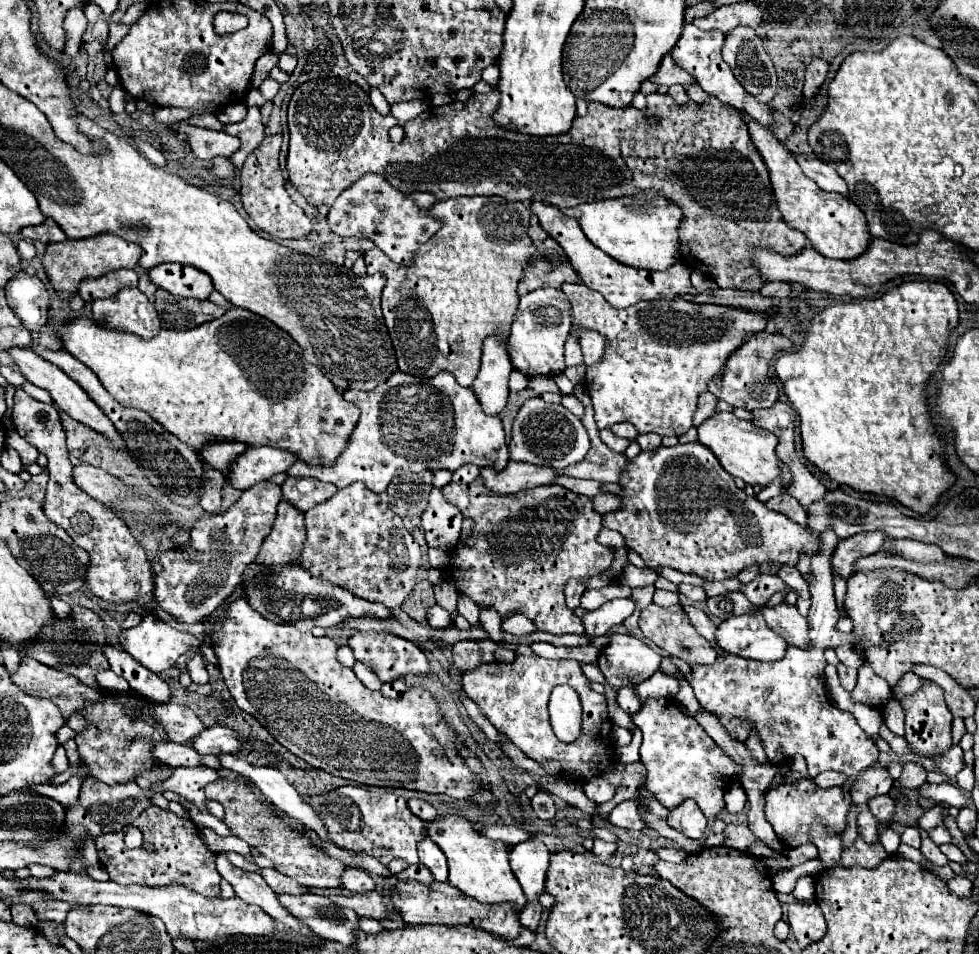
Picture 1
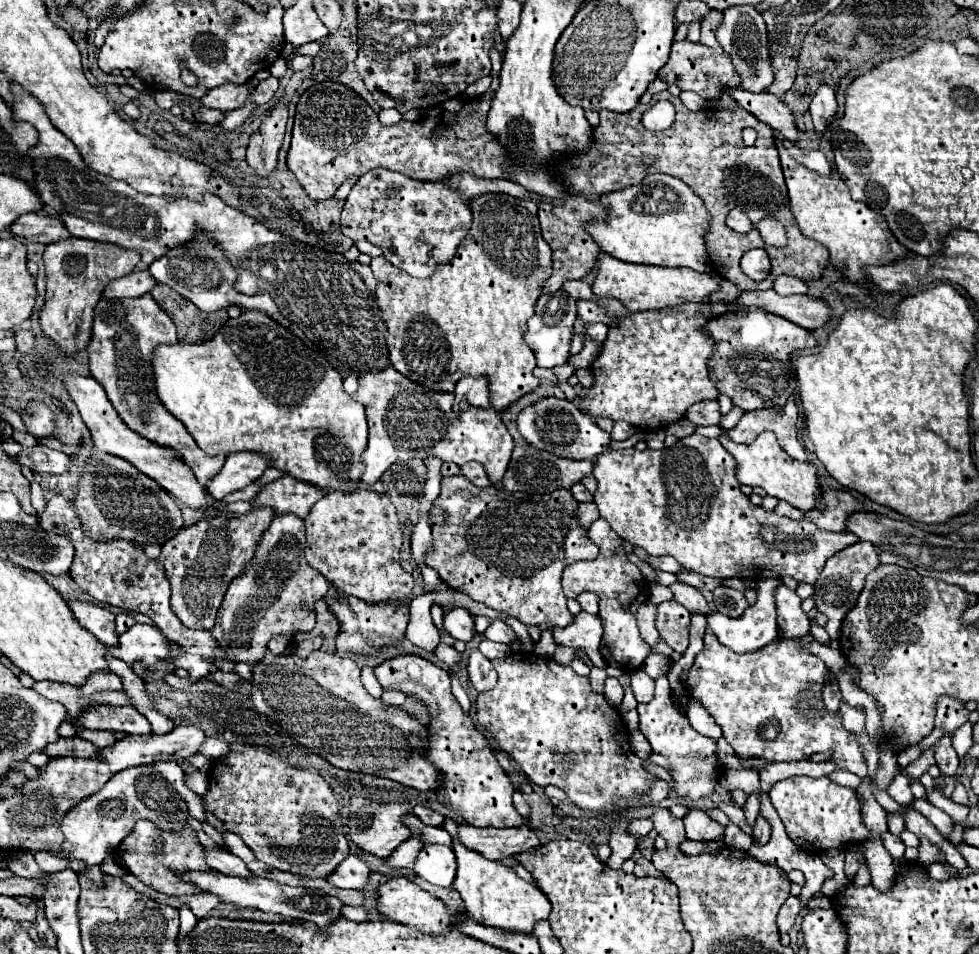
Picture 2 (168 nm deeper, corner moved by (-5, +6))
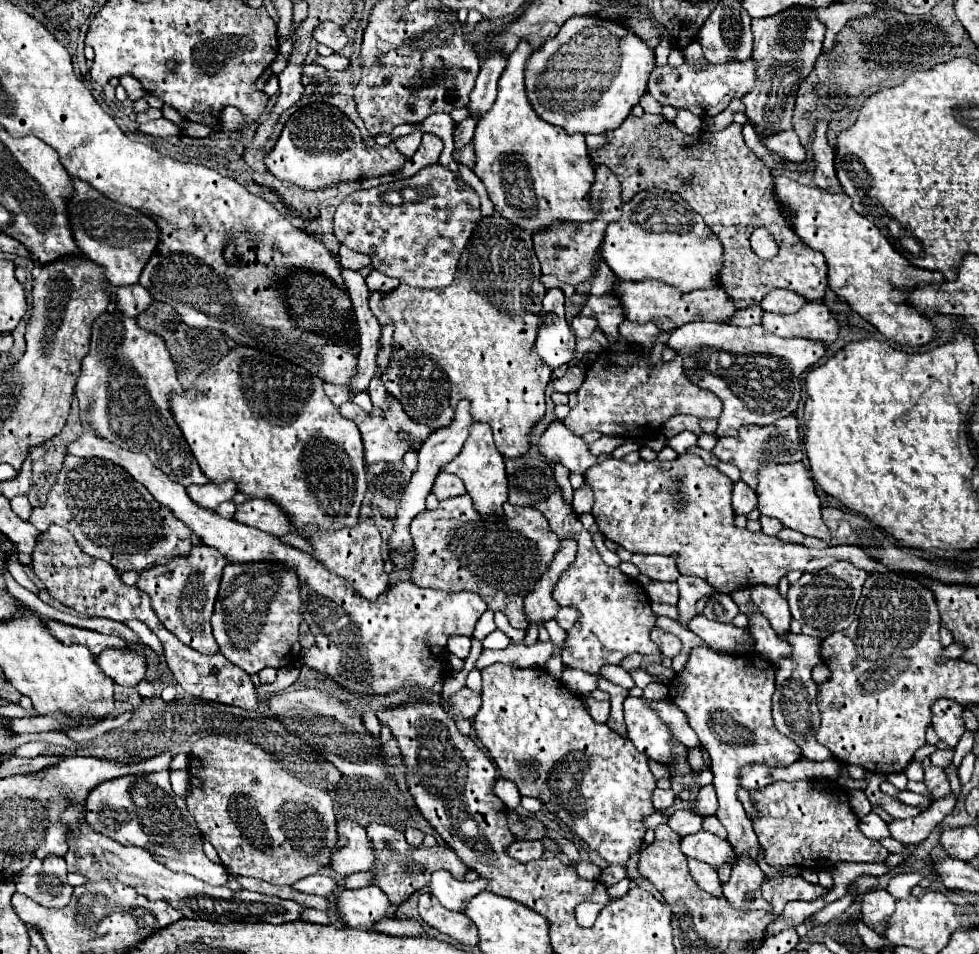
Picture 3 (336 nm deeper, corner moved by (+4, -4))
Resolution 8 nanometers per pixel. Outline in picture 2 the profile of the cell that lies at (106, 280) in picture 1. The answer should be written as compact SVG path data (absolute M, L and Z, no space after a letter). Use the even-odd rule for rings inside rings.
M130 272L122 278L112 280L106 290L104 296L106 298L136 298L136 296L144 296L148 294L152 288L156 286L156 280L150 278L150 272Z

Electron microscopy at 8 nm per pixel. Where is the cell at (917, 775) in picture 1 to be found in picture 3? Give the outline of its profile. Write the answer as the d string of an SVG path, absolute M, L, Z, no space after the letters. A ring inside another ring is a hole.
M935 750L929 758L925 758L925 760L921 762L921 766L923 766L923 768L927 768L929 764L947 766L947 764L951 762L951 758L953 758L953 750Z

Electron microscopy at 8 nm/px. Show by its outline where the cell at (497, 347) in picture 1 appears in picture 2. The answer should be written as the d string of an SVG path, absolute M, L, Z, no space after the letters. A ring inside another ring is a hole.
M474 378L470 382L458 382L454 390L454 402L466 400L470 406L476 408L490 408L488 400L488 380L486 378Z

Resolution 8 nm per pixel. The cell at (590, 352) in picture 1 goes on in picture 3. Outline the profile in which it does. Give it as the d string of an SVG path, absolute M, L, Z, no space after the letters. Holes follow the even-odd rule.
M577 316L573 322L571 322L571 328L575 332L575 338L589 338L595 330L597 330L597 322L593 318L583 318L583 316Z

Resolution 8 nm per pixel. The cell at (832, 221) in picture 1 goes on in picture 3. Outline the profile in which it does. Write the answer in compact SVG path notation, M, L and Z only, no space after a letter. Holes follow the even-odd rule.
M775 176L775 196L789 214L791 228L801 242L825 256L829 288L847 300L857 314L871 322L887 340L899 344L921 346L935 338L933 324L905 302L905 290L921 282L943 280L939 272L921 270L899 256L879 228L851 208L851 200L845 194L831 194L817 186L803 186L787 176ZM899 306L903 306L903 310L899 310Z

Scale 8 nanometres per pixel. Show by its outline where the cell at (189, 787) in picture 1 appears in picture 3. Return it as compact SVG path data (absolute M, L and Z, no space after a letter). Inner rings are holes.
M171 772L121 776L99 784L89 796L85 806L85 824L95 832L119 842L141 846L151 856L175 872L191 874L207 884L225 884L225 866L217 866L203 852L201 832L185 808L185 802L173 794L169 784Z

